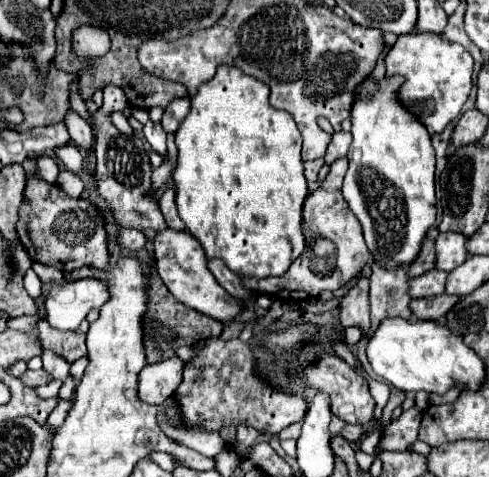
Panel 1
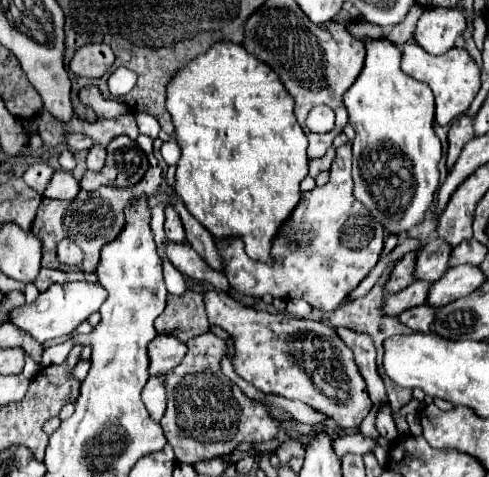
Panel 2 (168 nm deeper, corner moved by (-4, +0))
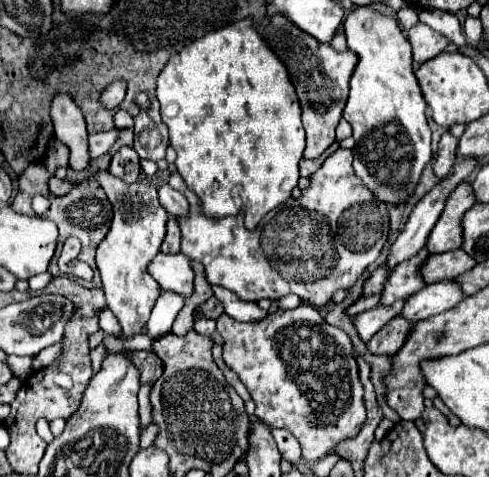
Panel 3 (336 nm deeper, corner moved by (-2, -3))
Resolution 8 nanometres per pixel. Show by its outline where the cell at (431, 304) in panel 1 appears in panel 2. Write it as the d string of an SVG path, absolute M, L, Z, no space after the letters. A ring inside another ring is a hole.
M414 306L414 308L408 308L408 310L404 310L400 316L398 316L398 320L404 324L404 326L408 326L410 330L414 330L414 332L424 332L424 334L428 334L430 332L430 324L432 324L432 320L434 320L434 314L436 314L436 310L434 308L430 308L430 306Z

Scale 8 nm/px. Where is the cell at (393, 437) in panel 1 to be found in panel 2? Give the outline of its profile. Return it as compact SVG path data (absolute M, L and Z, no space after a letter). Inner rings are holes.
M350 432L350 434L342 434L338 438L334 438L332 442L334 452L338 454L338 458L342 458L344 454L366 454L372 452L376 448L376 440L366 438L358 432Z

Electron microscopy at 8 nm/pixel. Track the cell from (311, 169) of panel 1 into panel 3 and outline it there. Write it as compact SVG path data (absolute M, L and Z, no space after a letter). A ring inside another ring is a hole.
M332 145L328 151L324 151L324 153L322 153L318 159L312 159L312 161L302 159L302 161L300 161L300 175L302 175L302 177L310 177L310 175L314 175L314 173L316 173L316 171L322 167L324 159L326 159L326 157L328 157L328 155L334 151L334 147L336 147L336 145Z

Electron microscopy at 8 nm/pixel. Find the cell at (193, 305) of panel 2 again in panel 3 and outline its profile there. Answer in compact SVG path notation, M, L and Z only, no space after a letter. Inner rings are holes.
M212 295L208 301L204 301L202 305L198 305L194 313L196 313L196 315L204 315L204 317L208 317L208 319L218 319L218 317L224 313L224 305Z

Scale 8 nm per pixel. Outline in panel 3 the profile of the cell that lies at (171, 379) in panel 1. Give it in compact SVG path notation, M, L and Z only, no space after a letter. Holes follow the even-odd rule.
M150 423L150 425L142 431L142 435L140 435L140 447L146 449L148 445L152 445L154 439L156 439L156 435L158 435L158 431L160 431L160 427L158 427L156 423Z

